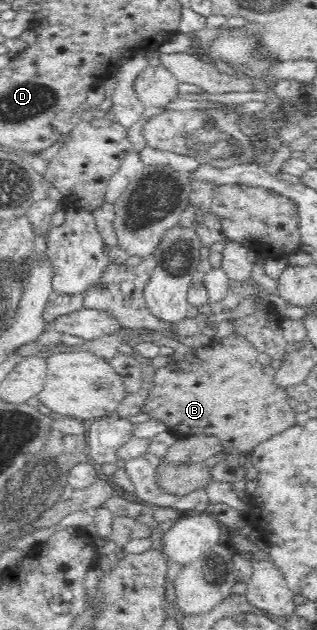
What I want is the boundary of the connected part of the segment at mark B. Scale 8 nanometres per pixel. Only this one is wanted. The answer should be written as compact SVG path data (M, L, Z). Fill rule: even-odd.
M227 336L227 338L211 339L211 342L206 342L204 345L199 345L198 347L191 347L189 354L185 352L185 349L181 347L179 352L175 352L170 356L167 356L167 364L161 366L158 370L155 371L153 388L147 396L145 396L145 401L141 412L147 414L149 418L153 420L158 420L161 424L164 424L168 432L171 432L173 435L179 436L188 436L188 435L205 435L205 436L216 436L219 439L220 447L224 453L232 453L237 455L250 454L252 450L260 443L266 440L269 440L274 434L293 426L295 421L296 412L293 410L293 407L290 406L288 401L286 389L282 389L279 385L274 383L274 376L276 374L275 368L270 365L261 364L258 361L259 350L249 339L241 336ZM176 354L183 354L183 360L177 360L175 358Z

